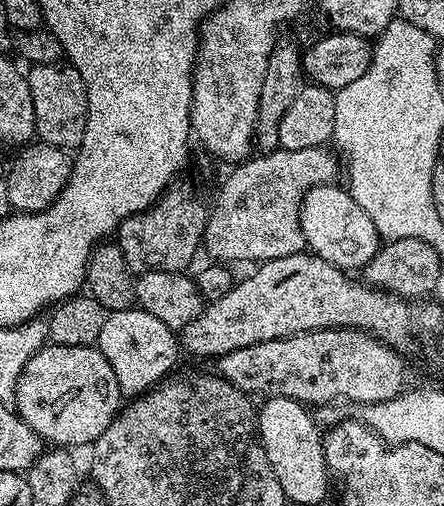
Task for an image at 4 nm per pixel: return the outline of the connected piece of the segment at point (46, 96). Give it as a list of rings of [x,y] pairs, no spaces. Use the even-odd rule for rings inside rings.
[[[41,64],[26,71],[29,96],[33,96],[33,116],[38,141],[48,142],[68,152],[78,151],[85,136],[87,89],[81,72],[70,64]]]

